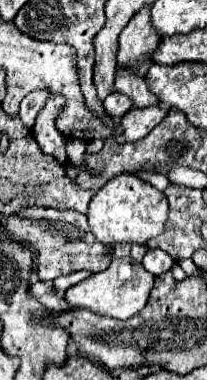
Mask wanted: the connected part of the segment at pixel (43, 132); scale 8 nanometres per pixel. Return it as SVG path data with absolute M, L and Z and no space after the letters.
M49 95L49 101L47 105L43 107L43 111L39 113L37 117L37 123L33 127L33 135L35 135L35 141L41 145L41 149L55 157L59 163L65 163L67 161L67 155L65 155L65 137L61 137L61 133L55 129L55 113L59 111L63 99L59 95Z

